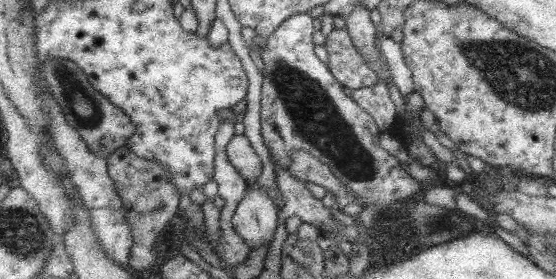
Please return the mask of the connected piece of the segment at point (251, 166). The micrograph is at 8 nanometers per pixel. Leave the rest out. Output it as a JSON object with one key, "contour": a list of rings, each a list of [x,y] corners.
{"contour":[[[244,133],[234,134],[234,138],[226,146],[226,154],[248,183],[252,183],[262,176],[262,172],[264,172],[262,157],[256,154],[256,150],[250,146],[250,139]]]}

